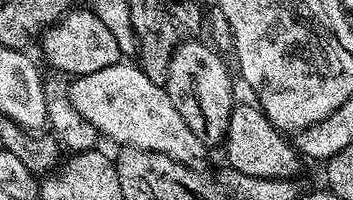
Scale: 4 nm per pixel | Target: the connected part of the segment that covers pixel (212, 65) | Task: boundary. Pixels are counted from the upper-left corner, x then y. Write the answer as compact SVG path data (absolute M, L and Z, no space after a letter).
M197 42L181 43L177 47L163 86L179 111L179 117L187 123L187 129L191 129L206 148L220 148L225 142L227 125L235 106L233 83L224 61L207 44Z

